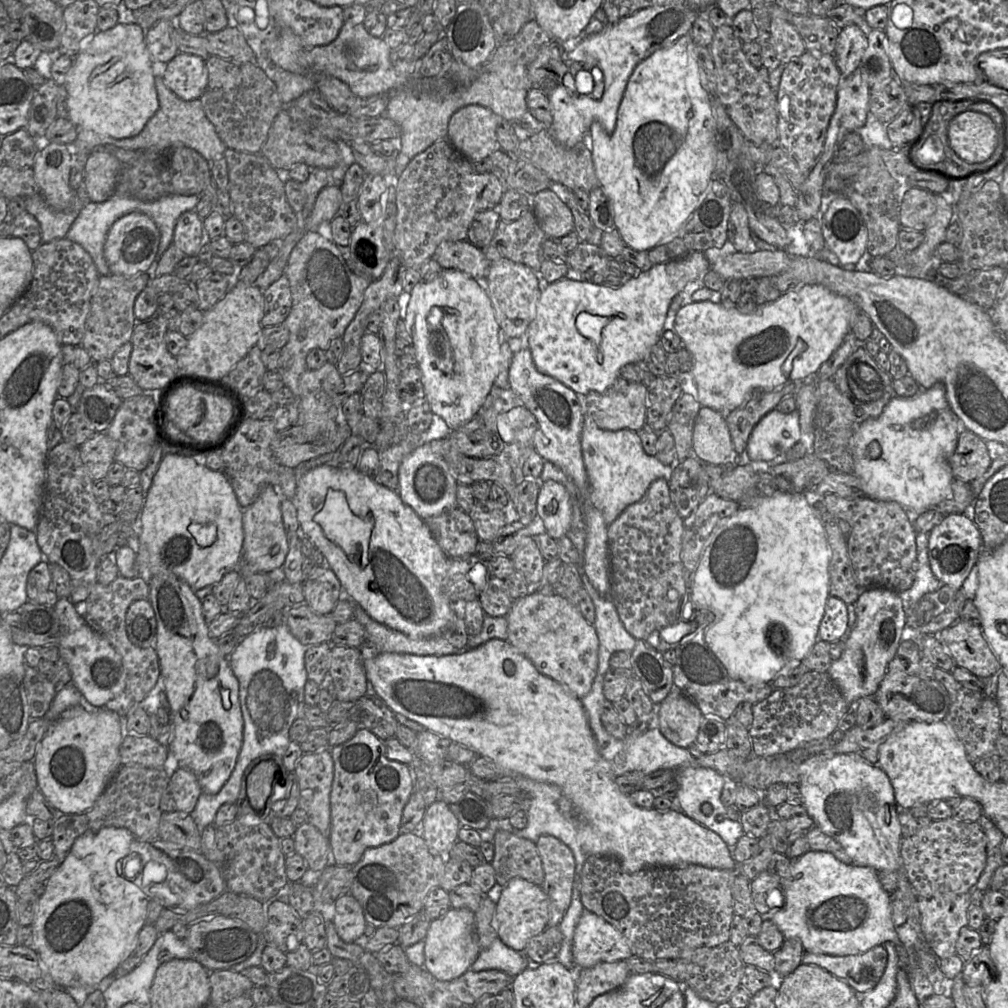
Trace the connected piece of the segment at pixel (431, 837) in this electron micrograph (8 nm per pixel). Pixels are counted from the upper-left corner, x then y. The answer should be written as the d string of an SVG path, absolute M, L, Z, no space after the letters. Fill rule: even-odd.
M437 799L427 807L420 823L419 835L431 852L446 857L458 840L460 828L461 825L453 812L445 802Z

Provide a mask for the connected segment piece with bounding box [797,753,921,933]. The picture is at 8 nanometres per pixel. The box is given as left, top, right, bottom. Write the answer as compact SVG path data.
M820 753L800 764L799 775L800 781L797 785L802 794L802 805L815 826L834 838L857 866L895 874L897 890L902 894L907 908L906 923L921 933L919 896L908 879L901 858L901 824L894 790L886 773L858 754Z

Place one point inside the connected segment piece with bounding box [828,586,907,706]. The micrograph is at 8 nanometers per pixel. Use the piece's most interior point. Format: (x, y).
(870, 645)

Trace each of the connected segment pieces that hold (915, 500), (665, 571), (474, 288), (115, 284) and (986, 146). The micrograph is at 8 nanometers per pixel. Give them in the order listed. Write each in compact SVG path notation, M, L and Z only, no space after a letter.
M942 383L921 390L911 398L894 395L879 417L864 421L855 431L851 439L853 474L861 482L865 496L898 503L914 521L917 515L932 509L951 494L954 476L949 459L955 452L961 431L961 420L949 406Z
M663 478L655 480L649 487L644 499L628 507L620 517L611 525L609 530L609 559L610 559L610 590L609 598L614 603L620 620L626 630L638 640L648 643L659 652L675 650L680 641L687 635L695 631L695 626L683 619L683 608L686 602L685 567L682 560L684 519L678 514L671 499L669 482Z
M443 269L431 282L414 287L404 322L413 339L426 401L452 431L457 430L479 414L501 368L502 331L488 293L464 272Z
M146 272L133 276L99 275L81 341L81 345L87 350L93 363L111 360L115 352L131 340L134 326L137 323L134 303L138 294L147 286L148 280L149 276Z
M964 111L948 126L948 140L958 156L969 163L987 161L998 145L997 126L982 111Z

